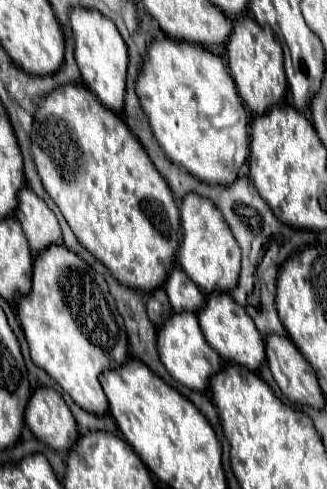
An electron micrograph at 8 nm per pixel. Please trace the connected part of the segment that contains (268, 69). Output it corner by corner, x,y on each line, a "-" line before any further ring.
244,16
234,24
226,48
230,74
236,82
238,94
254,114
264,114
264,110
282,102
288,92
288,82
284,74
284,52
280,42
276,42
272,30
262,28
254,18

